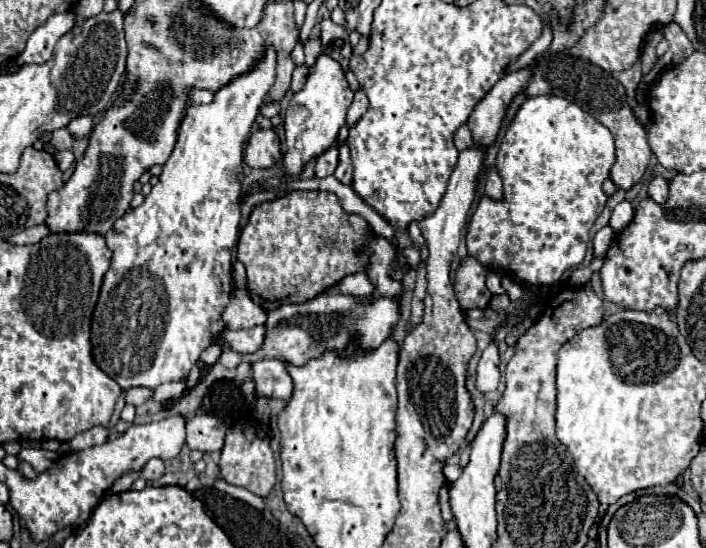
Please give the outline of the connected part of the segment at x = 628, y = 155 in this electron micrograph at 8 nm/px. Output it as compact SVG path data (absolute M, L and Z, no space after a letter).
M542 54L532 68L532 78L526 84L524 92L528 96L552 94L566 98L568 102L582 106L582 110L586 110L592 118L602 122L612 132L616 140L616 164L610 170L610 178L620 190L630 190L646 174L646 168L652 158L646 140L646 130L636 122L628 106L624 86L614 76L608 76L600 66L584 58L576 58L572 54Z

